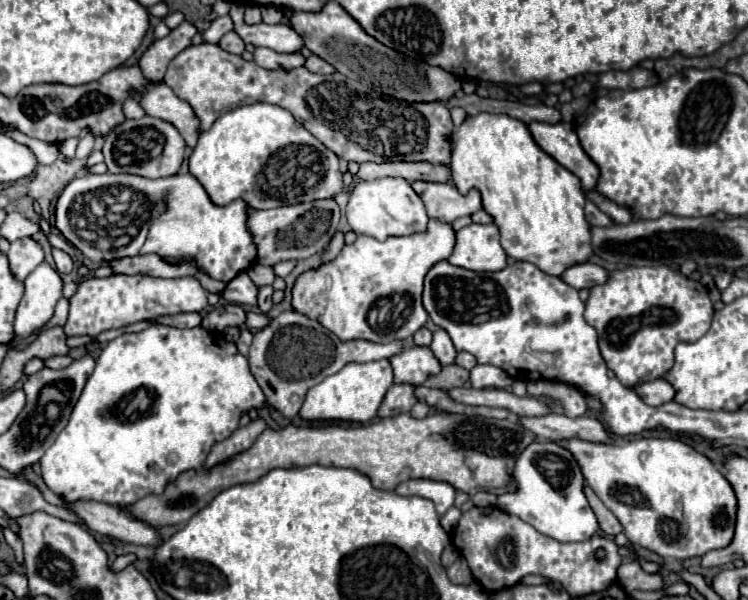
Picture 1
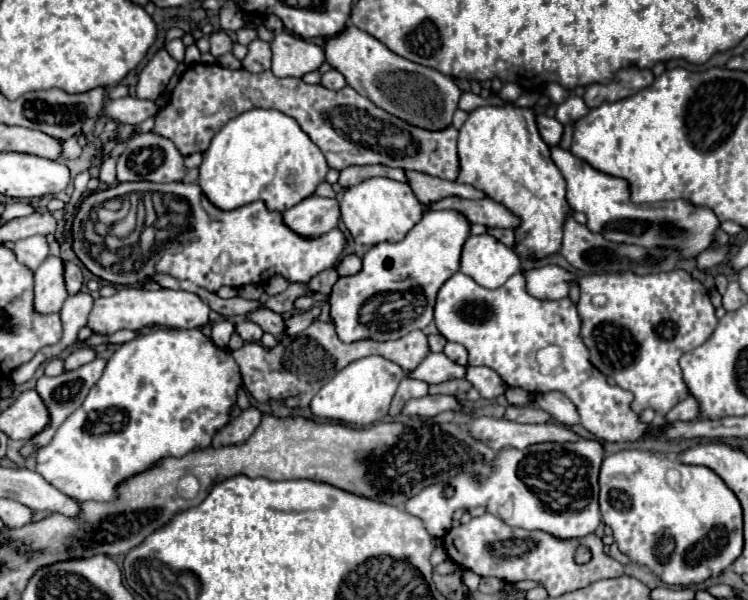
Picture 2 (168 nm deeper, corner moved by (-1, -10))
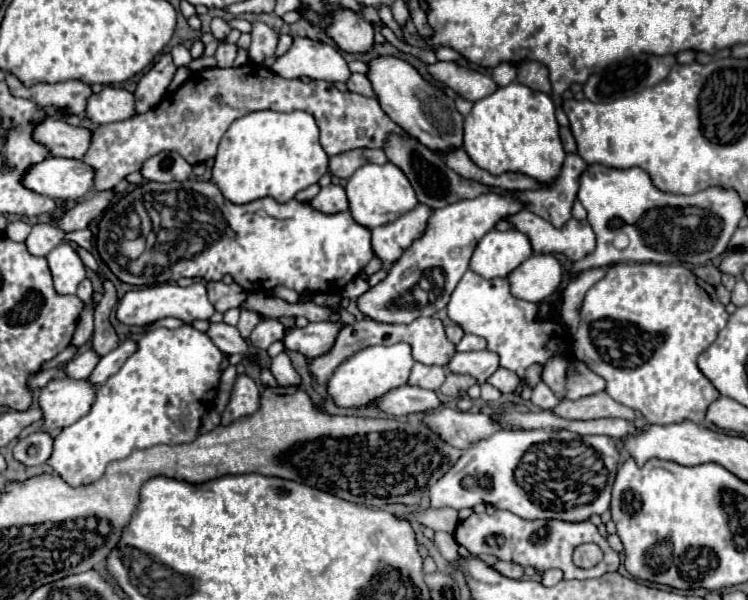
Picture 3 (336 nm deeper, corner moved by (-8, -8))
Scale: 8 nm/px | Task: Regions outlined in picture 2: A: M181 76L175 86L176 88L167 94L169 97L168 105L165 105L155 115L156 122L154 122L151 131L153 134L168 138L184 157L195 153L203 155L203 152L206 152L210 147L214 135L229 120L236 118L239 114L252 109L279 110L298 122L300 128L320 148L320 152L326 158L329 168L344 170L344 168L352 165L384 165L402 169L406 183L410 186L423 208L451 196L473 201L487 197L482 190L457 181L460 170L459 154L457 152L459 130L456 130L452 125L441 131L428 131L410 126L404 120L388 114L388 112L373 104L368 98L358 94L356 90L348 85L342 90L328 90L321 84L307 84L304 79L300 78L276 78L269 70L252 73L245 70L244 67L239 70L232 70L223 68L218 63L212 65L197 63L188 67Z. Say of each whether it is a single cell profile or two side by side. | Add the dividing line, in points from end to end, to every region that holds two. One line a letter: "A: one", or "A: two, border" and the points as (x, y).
A: two, border (403, 171), (405, 169), (416, 169), (443, 179), (456, 181)

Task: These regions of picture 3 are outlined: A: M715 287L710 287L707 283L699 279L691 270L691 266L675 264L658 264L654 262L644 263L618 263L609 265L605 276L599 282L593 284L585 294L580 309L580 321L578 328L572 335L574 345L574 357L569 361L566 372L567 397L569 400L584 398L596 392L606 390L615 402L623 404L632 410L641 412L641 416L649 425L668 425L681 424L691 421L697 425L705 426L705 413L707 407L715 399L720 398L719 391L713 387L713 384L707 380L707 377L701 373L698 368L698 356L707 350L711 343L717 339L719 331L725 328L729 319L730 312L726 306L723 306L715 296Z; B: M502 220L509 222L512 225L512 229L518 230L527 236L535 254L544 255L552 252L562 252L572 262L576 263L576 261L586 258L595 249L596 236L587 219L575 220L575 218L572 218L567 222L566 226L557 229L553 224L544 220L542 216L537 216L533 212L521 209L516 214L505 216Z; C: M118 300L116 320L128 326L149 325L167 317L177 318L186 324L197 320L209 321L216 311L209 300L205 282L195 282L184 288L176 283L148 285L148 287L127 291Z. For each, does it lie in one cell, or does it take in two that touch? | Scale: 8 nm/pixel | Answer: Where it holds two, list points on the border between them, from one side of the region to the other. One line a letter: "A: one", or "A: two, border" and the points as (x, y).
A: two, border (573, 359), (578, 359), (586, 367), (598, 374), (605, 381), (605, 389)
B: one
C: one

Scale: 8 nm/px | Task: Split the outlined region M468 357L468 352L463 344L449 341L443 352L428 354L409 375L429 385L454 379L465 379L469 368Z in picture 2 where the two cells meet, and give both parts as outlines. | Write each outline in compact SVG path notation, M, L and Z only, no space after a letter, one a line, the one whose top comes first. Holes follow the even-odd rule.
M447 342L444 347L444 354L450 358L450 360L457 362L461 365L467 365L468 363L468 352L463 344L458 344L456 342Z
M443 352L430 353L409 375L432 385L448 380L465 379L468 368L468 365L450 360Z

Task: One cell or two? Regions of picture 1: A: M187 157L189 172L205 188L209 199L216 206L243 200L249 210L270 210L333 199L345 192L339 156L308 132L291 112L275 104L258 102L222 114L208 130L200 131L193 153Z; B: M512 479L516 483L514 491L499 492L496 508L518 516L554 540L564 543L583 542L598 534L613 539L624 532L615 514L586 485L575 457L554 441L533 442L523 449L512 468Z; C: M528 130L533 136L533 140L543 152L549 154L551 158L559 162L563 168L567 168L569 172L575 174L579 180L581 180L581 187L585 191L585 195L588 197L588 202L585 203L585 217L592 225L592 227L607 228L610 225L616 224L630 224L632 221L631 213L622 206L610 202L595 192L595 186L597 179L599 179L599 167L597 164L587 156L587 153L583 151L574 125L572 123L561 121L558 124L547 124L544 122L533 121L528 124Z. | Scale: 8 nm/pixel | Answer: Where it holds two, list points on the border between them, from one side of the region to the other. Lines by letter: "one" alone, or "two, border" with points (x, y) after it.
A: one
B: two, border (586, 486), (582, 491), (596, 518), (601, 533)
C: two, border (588, 199), (594, 202), (614, 222)

